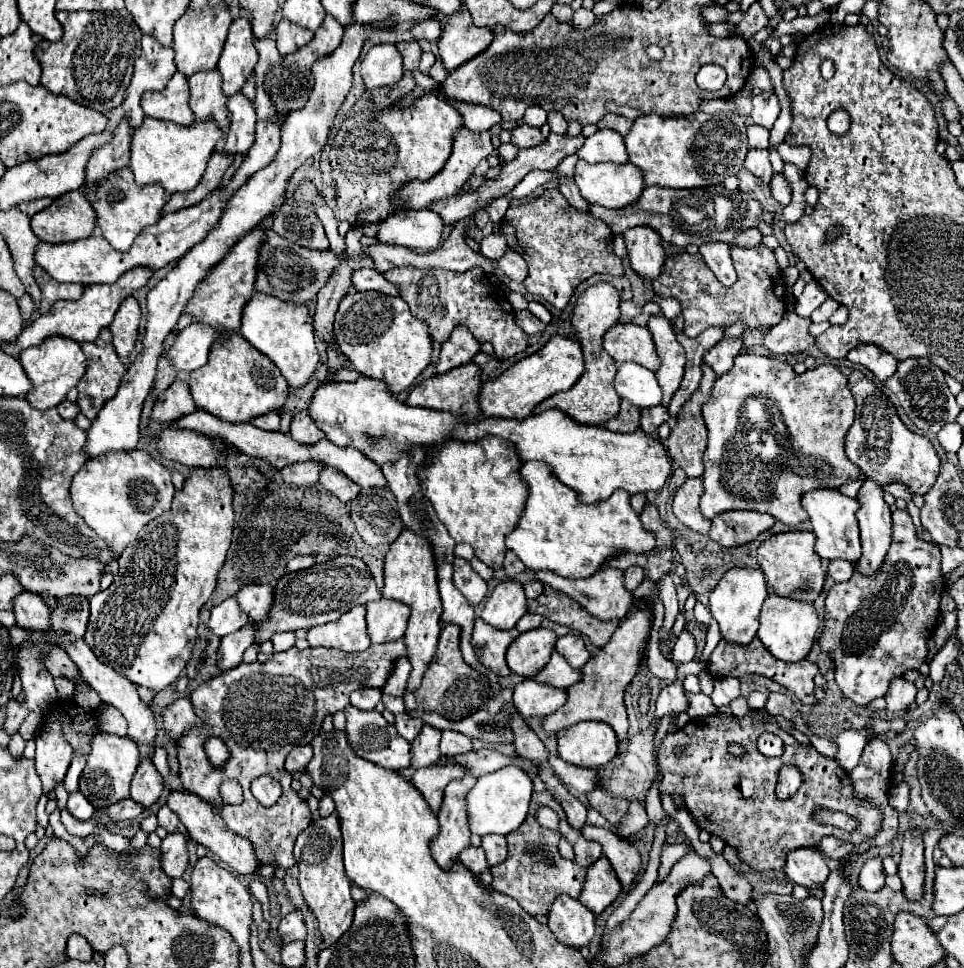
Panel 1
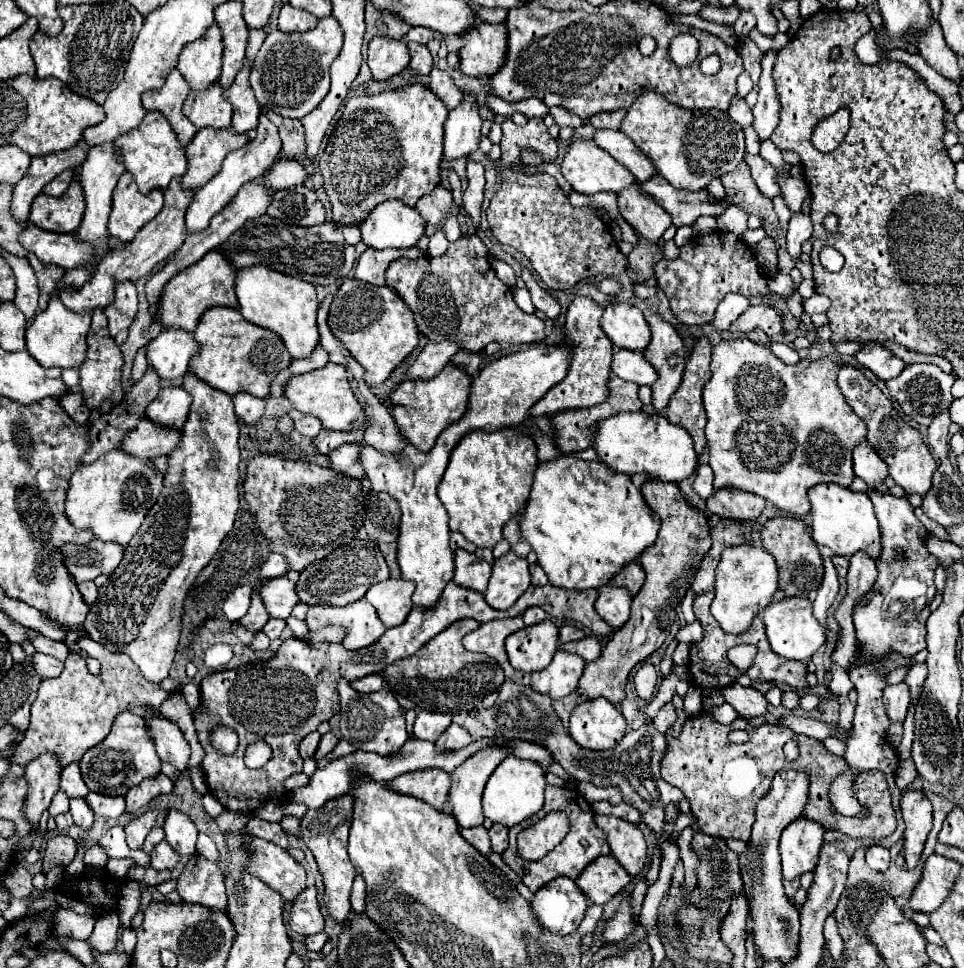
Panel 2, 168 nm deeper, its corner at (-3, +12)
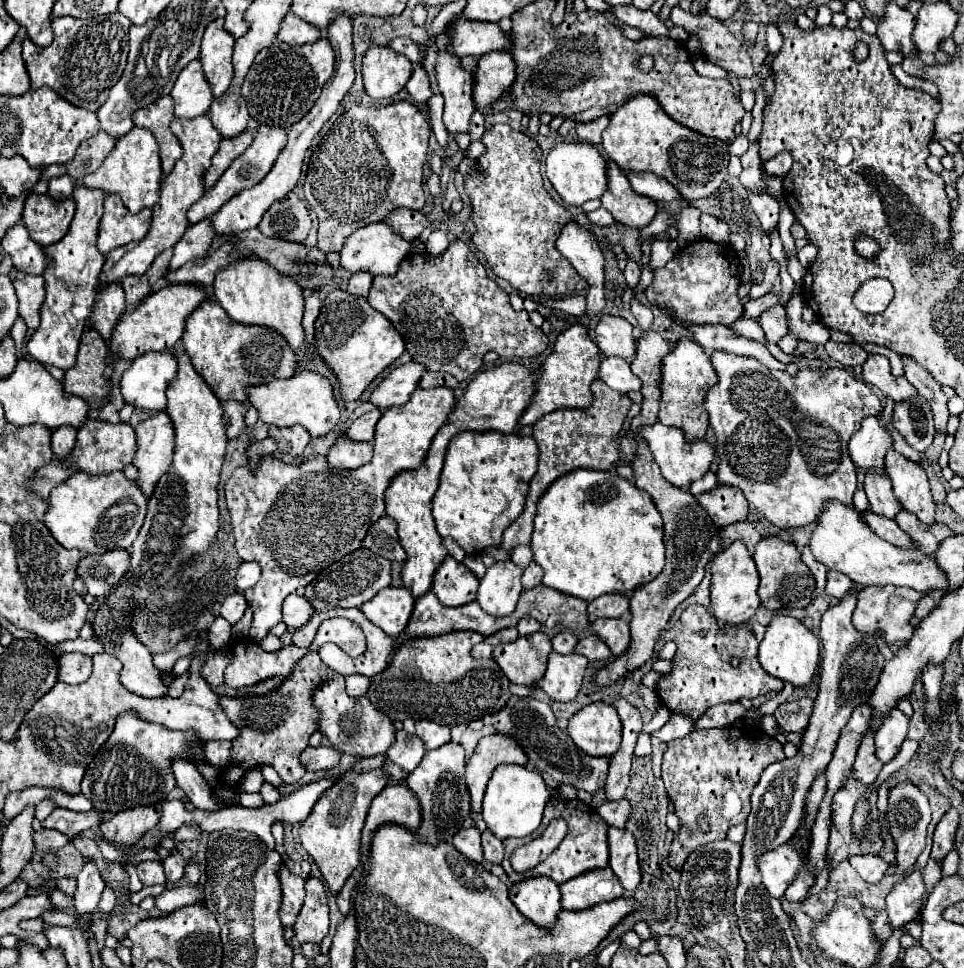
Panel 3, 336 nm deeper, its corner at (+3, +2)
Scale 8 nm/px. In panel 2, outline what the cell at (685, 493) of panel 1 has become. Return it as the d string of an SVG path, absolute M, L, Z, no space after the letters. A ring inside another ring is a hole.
M700 465L698 471L696 471L696 481L694 481L694 489L700 497L708 499L714 491L714 473L710 469L710 465Z

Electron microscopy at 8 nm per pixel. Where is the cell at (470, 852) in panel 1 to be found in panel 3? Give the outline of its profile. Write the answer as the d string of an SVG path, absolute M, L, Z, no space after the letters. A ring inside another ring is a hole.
M476 827L460 829L454 835L454 847L476 863L482 863L482 859L484 859L482 857L482 847L480 847L480 831Z

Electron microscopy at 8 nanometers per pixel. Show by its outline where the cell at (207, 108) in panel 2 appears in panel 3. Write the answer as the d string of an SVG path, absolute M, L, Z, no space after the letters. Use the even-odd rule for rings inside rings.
M200 115L196 119L180 119L180 117L174 117L170 129L180 139L180 145L184 149L184 155L176 161L174 169L162 181L162 187L160 187L160 203L154 207L152 227L150 227L148 235L144 239L136 241L136 243L122 245L122 247L118 247L118 249L114 249L114 251L110 251L106 255L106 265L104 265L102 273L100 273L100 289L104 289L108 283L116 283L116 281L120 281L124 277L130 277L130 275L144 275L150 269L150 265L156 259L156 255L160 255L162 251L174 247L182 239L184 231L188 229L186 211L204 193L204 187L202 187L202 171L206 167L210 167L210 159L218 151L218 145L222 141L222 135L218 135L218 129L212 125L212 121L210 121L208 115Z

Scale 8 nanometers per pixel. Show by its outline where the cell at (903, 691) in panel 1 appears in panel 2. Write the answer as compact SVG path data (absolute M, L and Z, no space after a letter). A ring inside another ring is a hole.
M898 683L884 689L884 705L890 723L904 723L908 705L910 705L910 693L906 683Z

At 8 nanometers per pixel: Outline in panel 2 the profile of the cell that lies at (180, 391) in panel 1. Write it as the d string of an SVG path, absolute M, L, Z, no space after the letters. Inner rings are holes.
M164 387L146 407L146 417L162 427L182 429L190 411L190 403L192 395L188 395L182 387Z

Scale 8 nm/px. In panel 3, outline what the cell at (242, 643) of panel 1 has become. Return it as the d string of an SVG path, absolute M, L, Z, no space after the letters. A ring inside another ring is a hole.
M418 387L418 389L412 393L412 397L410 397L410 401L408 401L406 405L384 409L384 413L382 413L382 417L380 417L380 421L378 421L378 425L376 425L376 441L374 441L374 455L372 455L372 461L370 461L368 465L360 467L360 469L354 469L354 471L334 471L334 469L328 467L326 457L320 457L320 455L318 455L318 457L308 459L308 461L302 463L302 465L288 465L288 463L284 463L284 461L280 461L280 459L276 459L276 457L264 457L264 459L258 463L258 467L256 467L254 471L250 469L250 465L244 465L244 467L238 467L238 469L232 473L232 477L230 477L228 483L224 485L224 491L226 491L226 505L228 505L228 509L230 509L230 517L232 517L232 531L234 531L234 539L236 539L236 551L238 551L238 555L240 555L244 561L258 561L258 563L262 565L262 579L260 579L252 589L244 591L244 597L246 597L250 609L252 609L252 615L254 615L252 627L250 627L250 639L252 639L252 641L256 641L256 643L262 641L262 639L268 635L268 631L270 631L276 623L282 621L280 609L282 609L282 601L286 599L286 595L290 595L290 593L294 593L294 591L298 591L298 589L304 589L324 567L336 563L338 559L342 559L344 555L356 551L356 549L362 545L362 539L364 539L364 535L366 535L370 523L378 521L378 519L384 515L384 489L386 489L386 485L390 483L390 479L394 477L394 473L398 473L398 471L402 471L402 469L416 469L416 467L422 465L422 461L424 461L424 457L426 457L426 453L428 453L428 449L430 449L430 443L432 443L434 435L436 435L438 429L446 423L446 419L448 419L448 415L452 413L454 405L456 405L456 399L454 399L454 393L452 393L450 387L436 387L436 389L420 389L420 387Z

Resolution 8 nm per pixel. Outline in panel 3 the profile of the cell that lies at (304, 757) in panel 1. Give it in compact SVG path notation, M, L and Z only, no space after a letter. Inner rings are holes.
M306 747L300 755L300 763L304 765L306 771L326 771L338 765L338 751L332 747Z

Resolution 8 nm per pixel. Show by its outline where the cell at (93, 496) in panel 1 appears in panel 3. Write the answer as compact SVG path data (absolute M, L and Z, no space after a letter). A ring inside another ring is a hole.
M78 471L50 493L48 505L44 521L62 547L78 549L82 553L106 553L132 547L146 517L148 499L138 483L128 479L122 471L108 475Z

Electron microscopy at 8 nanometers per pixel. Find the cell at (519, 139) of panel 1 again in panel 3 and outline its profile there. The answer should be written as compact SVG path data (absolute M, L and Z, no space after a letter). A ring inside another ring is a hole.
M494 125L492 129L488 129L482 137L482 143L488 149L478 159L482 175L464 179L464 189L472 201L472 221L476 223L476 233L472 235L476 249L484 253L486 261L498 277L510 281L510 285L522 293L554 297L558 293L574 295L584 291L588 287L586 279L580 277L576 269L570 265L570 261L556 249L556 239L564 225L572 221L572 215L560 203L556 203L544 189L540 173L542 149L538 147L538 143L530 135L514 131L508 125Z

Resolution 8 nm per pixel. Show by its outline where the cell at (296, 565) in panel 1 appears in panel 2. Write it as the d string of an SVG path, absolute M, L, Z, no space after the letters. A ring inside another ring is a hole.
M270 553L260 569L260 575L258 575L258 581L266 581L266 579L274 579L274 577L280 577L284 575L286 571L286 559L280 555L280 553Z

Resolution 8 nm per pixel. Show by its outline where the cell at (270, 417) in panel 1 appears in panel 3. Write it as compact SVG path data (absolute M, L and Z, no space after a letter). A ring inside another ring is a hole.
M222 401L222 409L224 409L226 425L228 425L228 439L234 439L246 427L244 423L246 405L238 401Z

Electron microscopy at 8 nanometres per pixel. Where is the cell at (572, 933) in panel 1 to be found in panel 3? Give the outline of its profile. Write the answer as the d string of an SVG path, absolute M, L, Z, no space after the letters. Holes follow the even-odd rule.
M546 877L512 885L510 899L518 911L540 929L552 929L562 913L560 887Z

